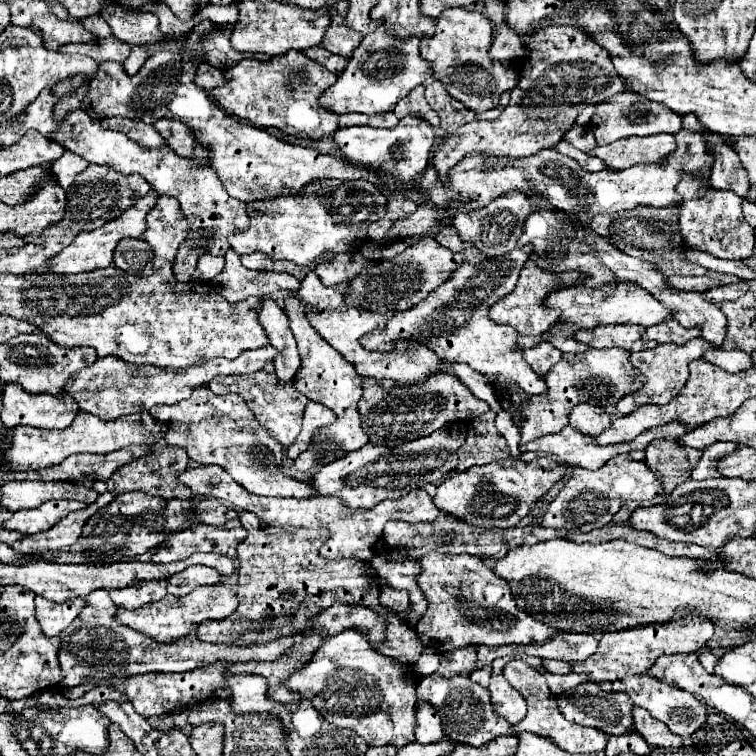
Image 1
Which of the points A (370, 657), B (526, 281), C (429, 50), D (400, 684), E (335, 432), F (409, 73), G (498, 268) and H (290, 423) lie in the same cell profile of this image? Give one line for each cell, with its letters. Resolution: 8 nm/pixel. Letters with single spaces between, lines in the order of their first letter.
A D
B
C
E
F
G
H

